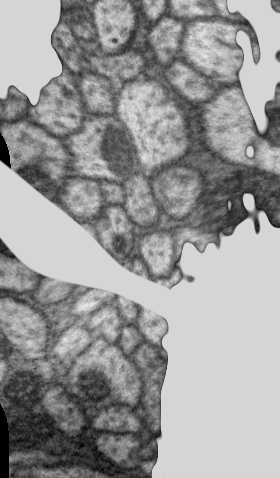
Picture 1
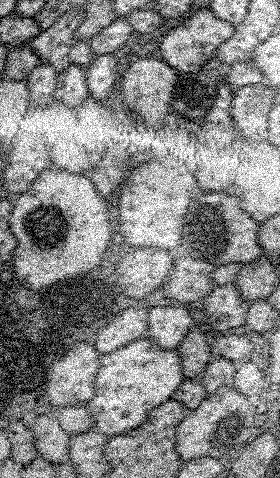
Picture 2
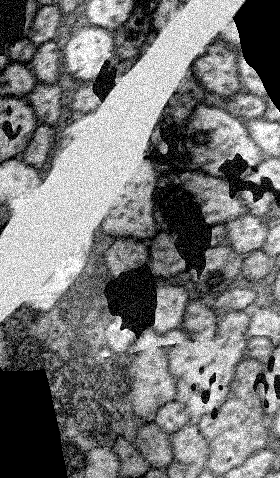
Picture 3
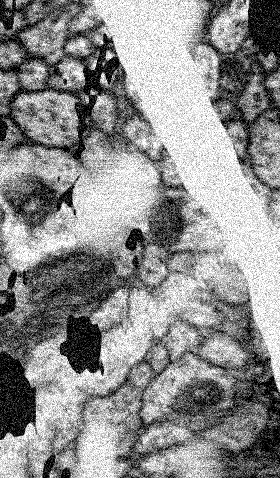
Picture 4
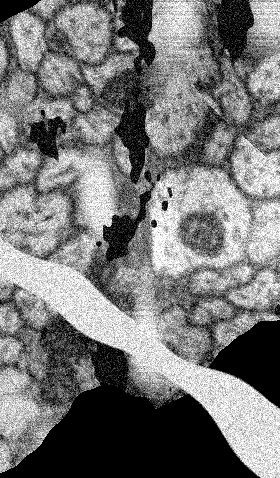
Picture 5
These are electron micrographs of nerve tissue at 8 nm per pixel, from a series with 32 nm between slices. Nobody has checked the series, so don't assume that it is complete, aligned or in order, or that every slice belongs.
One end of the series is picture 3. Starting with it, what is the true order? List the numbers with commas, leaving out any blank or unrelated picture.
3, 1, 4, 2, 5

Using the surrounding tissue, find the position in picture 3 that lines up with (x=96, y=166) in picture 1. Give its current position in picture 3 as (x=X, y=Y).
(x=217, y=209)

